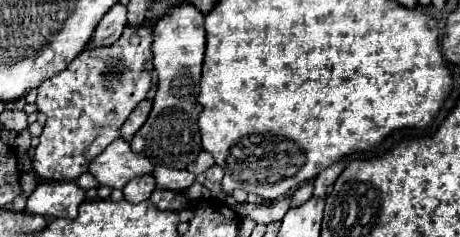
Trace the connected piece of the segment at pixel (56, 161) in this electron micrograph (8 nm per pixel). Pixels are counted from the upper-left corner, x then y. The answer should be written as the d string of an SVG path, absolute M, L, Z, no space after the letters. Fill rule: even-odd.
M129 26L129 34L111 46L85 48L63 72L37 88L37 110L47 116L33 168L47 182L75 180L87 172L89 160L119 138L119 128L133 108L147 98L153 70L151 26Z

